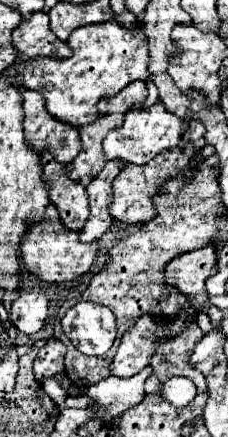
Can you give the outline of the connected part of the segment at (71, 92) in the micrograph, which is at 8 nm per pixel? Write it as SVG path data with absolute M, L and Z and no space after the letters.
M113 19L107 23L95 23L79 27L69 35L67 45L73 55L69 59L35 57L27 59L23 67L25 89L39 91L45 99L49 115L69 123L73 127L89 125L97 119L97 101L117 95L131 81L145 81L147 75L147 37L143 27L125 29Z

